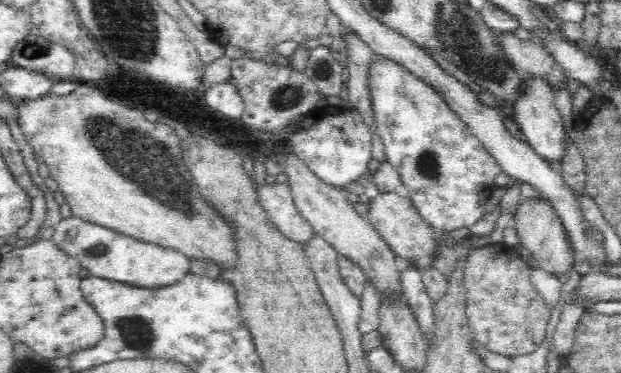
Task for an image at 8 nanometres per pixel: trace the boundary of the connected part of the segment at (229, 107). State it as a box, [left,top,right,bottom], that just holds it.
[204,80,244,120]

